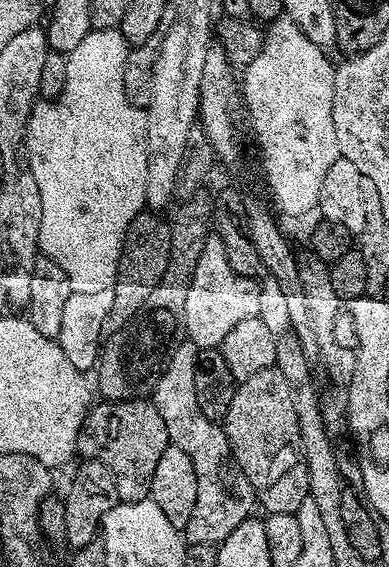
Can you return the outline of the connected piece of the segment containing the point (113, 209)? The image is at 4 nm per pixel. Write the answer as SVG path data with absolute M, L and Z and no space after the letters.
M110 27L109 29L92 29L67 55L67 88L62 96L54 101L39 101L31 108L31 115L27 118L25 128L25 158L27 167L33 173L33 181L37 181L37 189L41 189L43 198L43 216L41 217L41 229L39 230L39 249L46 258L52 259L69 277L69 285L73 289L80 291L109 291L115 286L117 269L119 268L119 258L123 252L123 242L125 233L139 212L147 207L145 197L145 181L147 180L147 170L149 169L149 129L147 128L147 112L144 108L133 105L129 97L125 97L125 61L129 44L122 31Z

